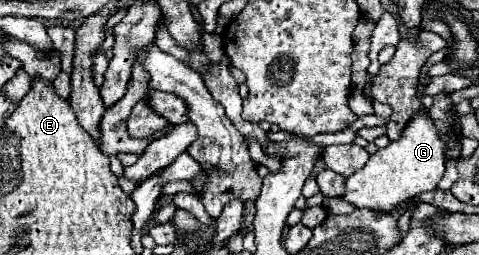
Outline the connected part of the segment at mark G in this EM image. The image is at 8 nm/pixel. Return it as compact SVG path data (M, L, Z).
M420 111L404 129L398 141L392 141L388 147L378 149L360 171L356 171L346 179L346 193L342 199L346 199L356 209L370 209L374 213L392 213L412 197L424 191L434 191L438 187L438 181L446 171L444 147L450 145L452 143L444 143L436 135L436 127L430 121L430 115L426 111Z

